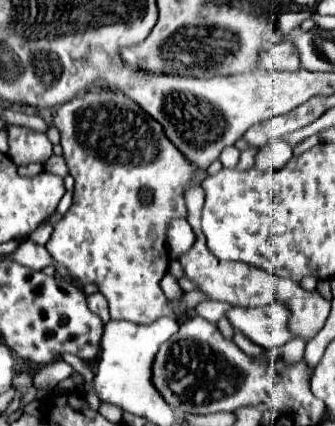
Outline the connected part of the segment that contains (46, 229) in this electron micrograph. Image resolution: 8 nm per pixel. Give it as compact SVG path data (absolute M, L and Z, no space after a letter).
M54 213L48 221L44 221L32 235L30 235L30 239L34 241L34 243L38 243L38 245L46 245L46 241L50 239L50 235L52 235L52 231L54 231L54 227L56 227L56 223L62 219L62 215L60 213Z

